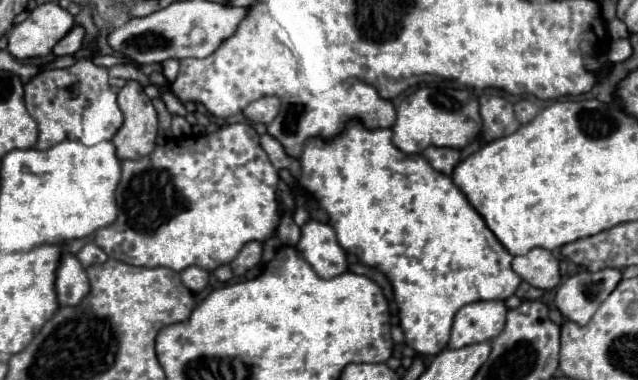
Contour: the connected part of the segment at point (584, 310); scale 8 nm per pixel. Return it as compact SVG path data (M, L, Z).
M601 269L597 273L581 271L565 279L555 295L555 305L563 313L563 317L575 321L577 325L585 325L599 305L613 293L617 283L621 281L619 269Z

